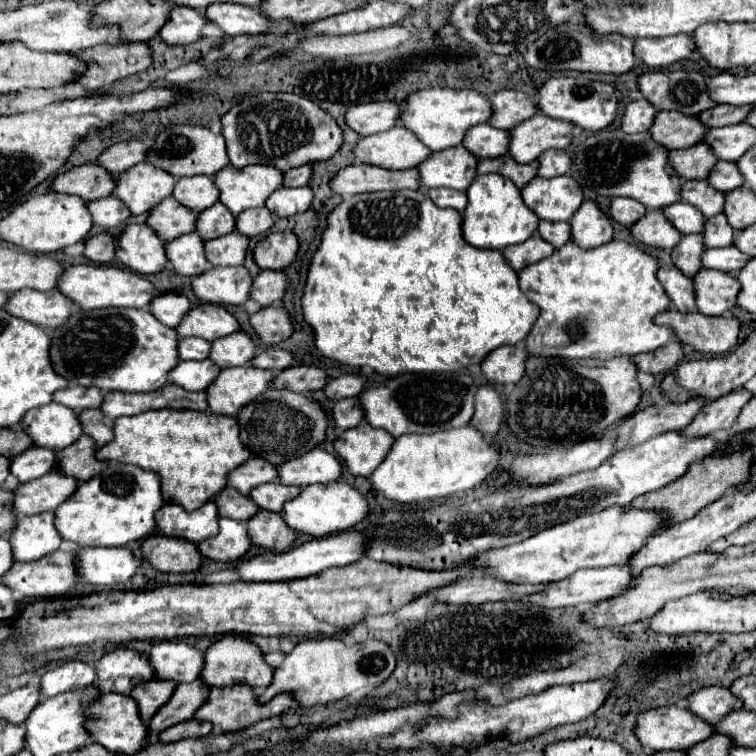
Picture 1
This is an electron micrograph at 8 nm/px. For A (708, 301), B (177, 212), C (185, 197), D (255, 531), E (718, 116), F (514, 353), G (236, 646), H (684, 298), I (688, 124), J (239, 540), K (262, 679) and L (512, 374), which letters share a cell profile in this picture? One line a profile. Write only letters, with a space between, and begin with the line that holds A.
A
B
C
D
E
F L
G K
H
I
J

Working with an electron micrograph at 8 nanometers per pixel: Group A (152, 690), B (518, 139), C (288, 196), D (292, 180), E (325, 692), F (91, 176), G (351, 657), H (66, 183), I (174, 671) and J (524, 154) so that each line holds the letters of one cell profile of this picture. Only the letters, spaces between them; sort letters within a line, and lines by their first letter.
A
B J
C
D
E G
F H
I

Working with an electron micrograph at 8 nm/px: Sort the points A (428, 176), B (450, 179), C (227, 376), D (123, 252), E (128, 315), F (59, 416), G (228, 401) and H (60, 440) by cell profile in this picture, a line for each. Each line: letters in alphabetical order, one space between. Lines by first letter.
A B
C G
D
E
F H

